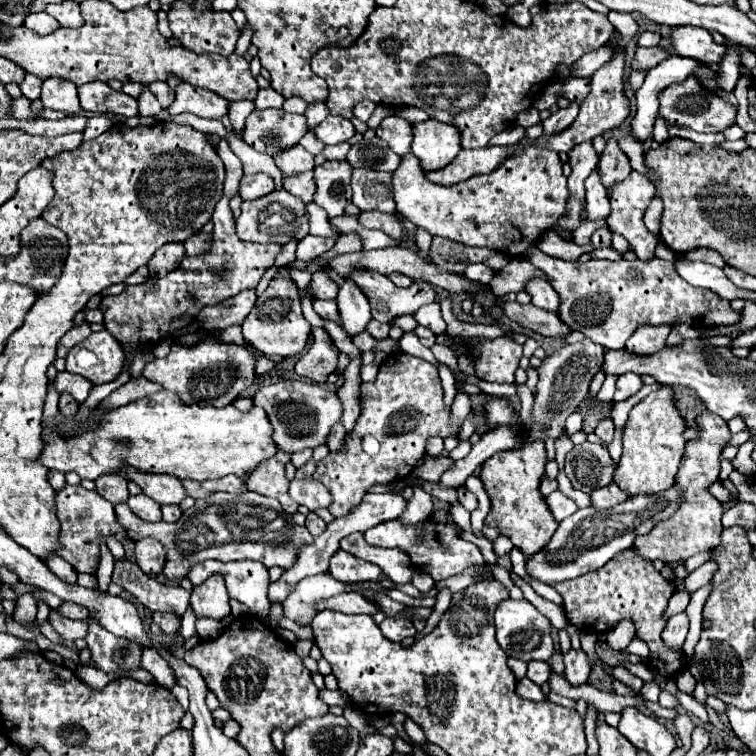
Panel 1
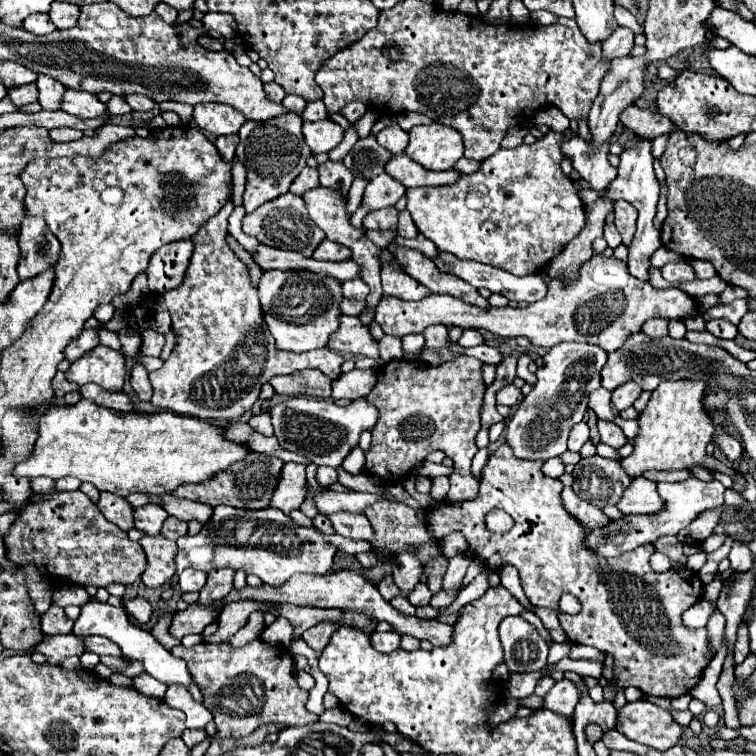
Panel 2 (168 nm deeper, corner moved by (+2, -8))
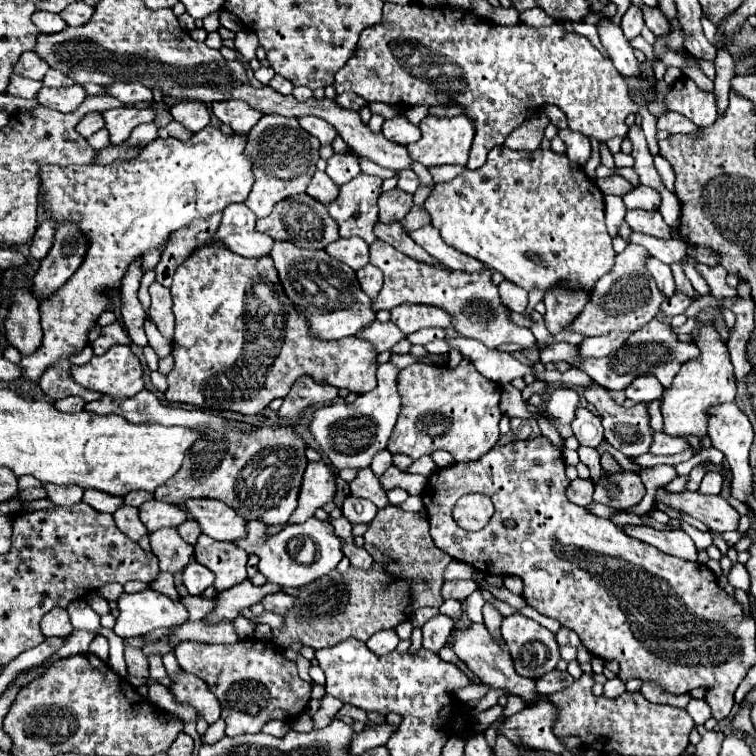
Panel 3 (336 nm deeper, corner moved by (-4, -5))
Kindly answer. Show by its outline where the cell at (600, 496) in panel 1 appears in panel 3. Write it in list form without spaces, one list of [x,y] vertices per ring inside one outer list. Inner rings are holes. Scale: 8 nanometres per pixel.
[[[659,489],[655,499],[675,507],[679,513],[687,513],[699,519],[701,523],[705,523],[709,529],[717,533],[737,531],[741,515],[721,495],[703,495],[697,491],[695,493],[685,491],[685,493],[671,495],[671,493],[665,493],[665,489]]]

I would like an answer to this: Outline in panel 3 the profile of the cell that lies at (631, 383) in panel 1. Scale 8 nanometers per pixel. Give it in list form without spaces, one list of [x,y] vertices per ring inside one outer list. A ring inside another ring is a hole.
[[[643,375],[643,377],[637,377],[637,379],[625,389],[625,395],[627,395],[627,399],[631,399],[633,403],[649,403],[649,401],[661,399],[663,391],[665,391],[665,389],[663,389],[661,383],[657,381],[657,377],[653,377],[653,375]]]

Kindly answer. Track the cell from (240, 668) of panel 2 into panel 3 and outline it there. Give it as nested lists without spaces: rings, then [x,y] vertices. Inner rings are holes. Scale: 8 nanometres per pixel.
[[[243,639],[235,645],[207,645],[207,643],[181,643],[175,647],[177,661],[183,671],[205,679],[209,689],[221,703],[221,719],[227,723],[225,733],[235,737],[243,733],[259,733],[271,721],[293,721],[309,705],[311,685],[297,675],[297,665],[283,659],[273,641]]]

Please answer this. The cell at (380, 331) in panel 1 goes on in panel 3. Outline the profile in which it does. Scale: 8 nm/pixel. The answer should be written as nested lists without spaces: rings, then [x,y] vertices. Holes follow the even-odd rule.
[[[361,173],[357,179],[341,185],[341,193],[333,205],[329,205],[329,213],[341,225],[341,237],[357,235],[367,243],[375,241],[373,225],[379,213],[377,199],[381,195],[381,177]]]

